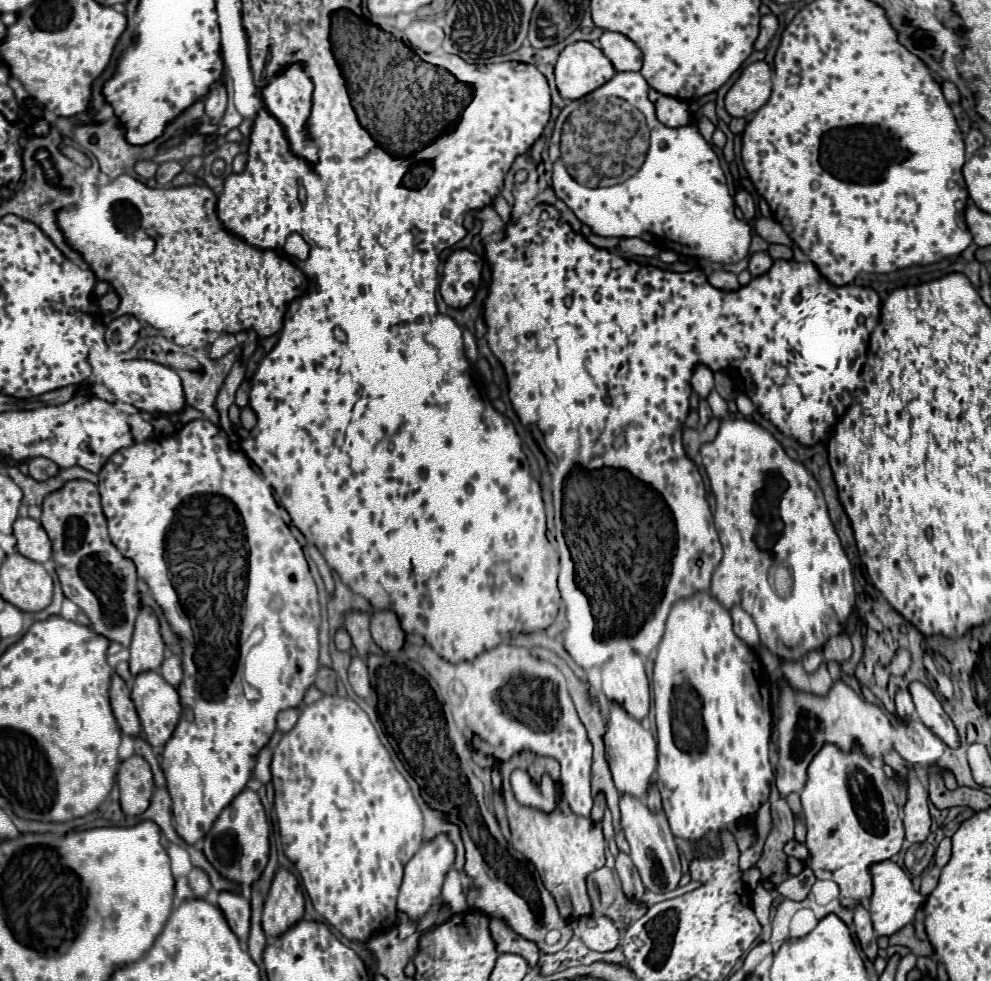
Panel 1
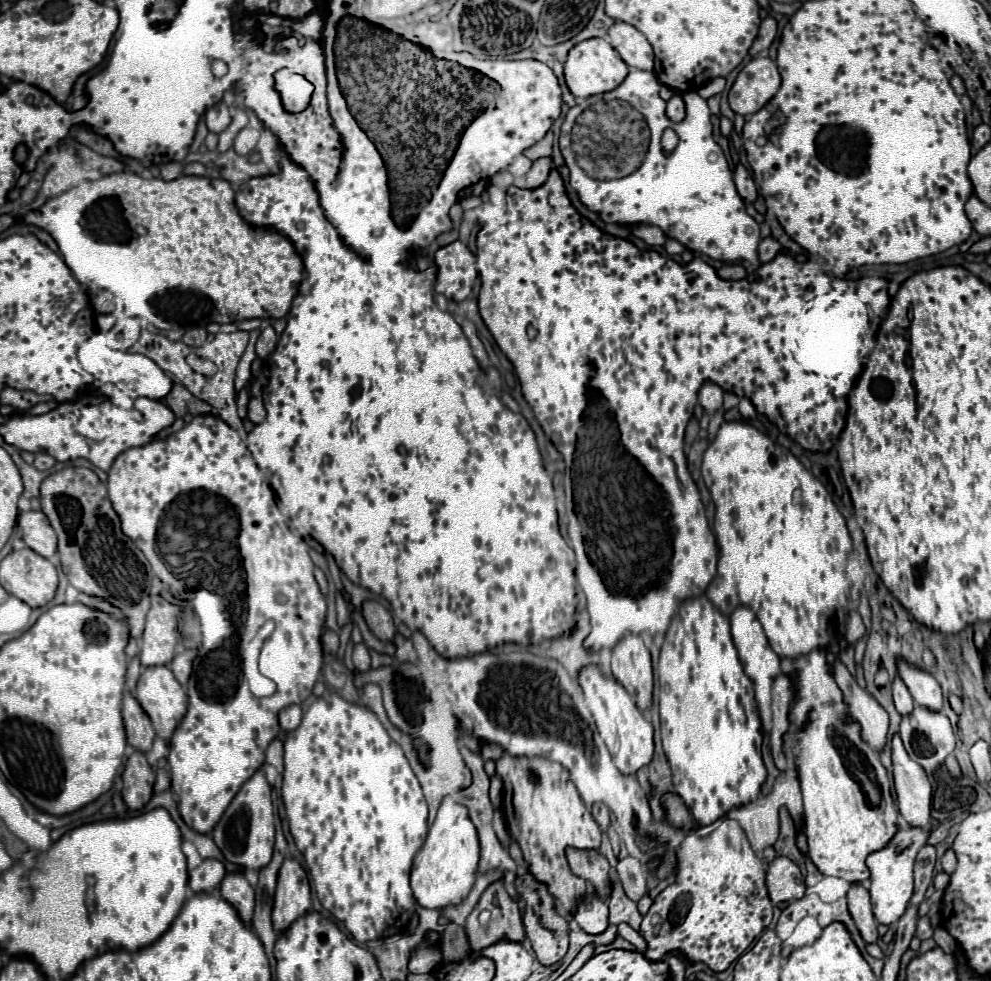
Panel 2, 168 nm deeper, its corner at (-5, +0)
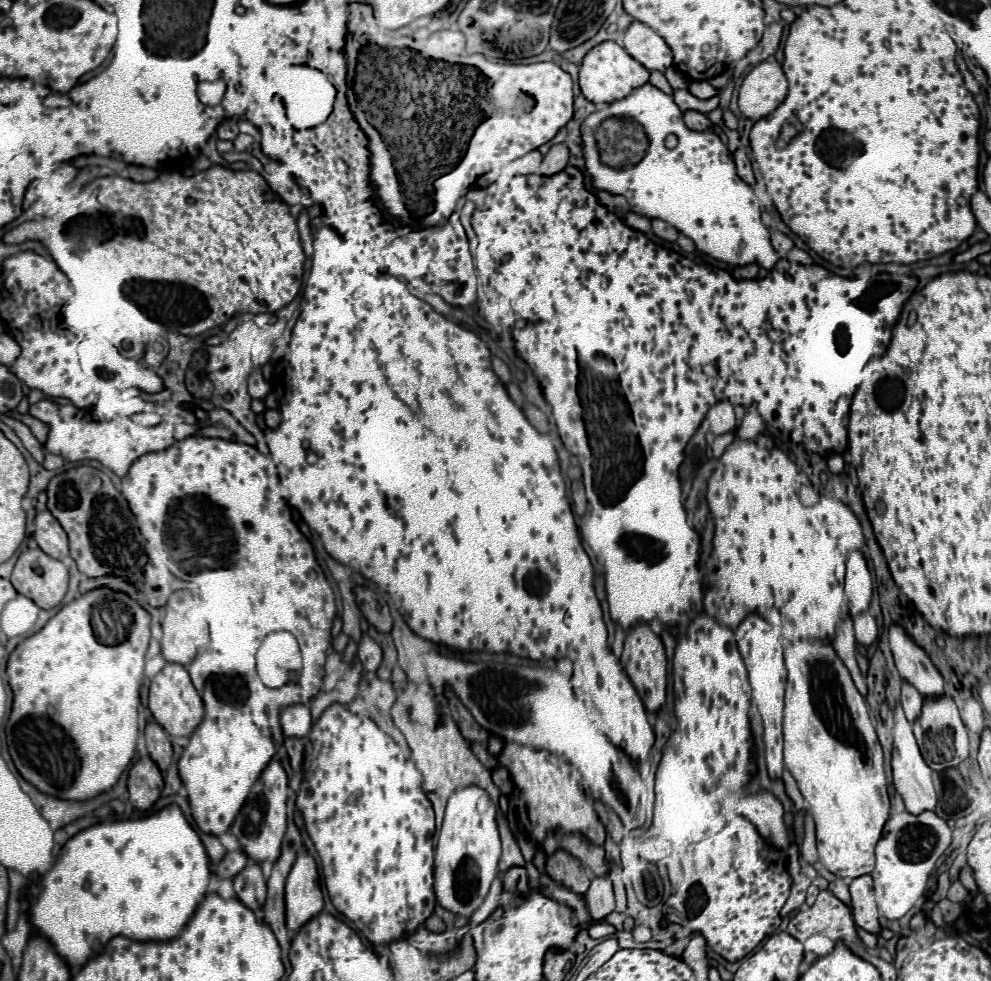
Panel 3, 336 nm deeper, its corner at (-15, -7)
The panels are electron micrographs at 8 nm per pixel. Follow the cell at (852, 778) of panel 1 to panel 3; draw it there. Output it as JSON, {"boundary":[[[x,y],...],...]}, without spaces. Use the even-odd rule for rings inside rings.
{"boundary":[[[794,640],[794,642],[790,642],[790,644],[786,646],[786,650],[784,650],[784,666],[786,666],[786,670],[788,670],[786,700],[784,700],[784,766],[790,770],[790,774],[792,774],[792,776],[794,776],[794,780],[798,782],[798,790],[800,790],[800,794],[804,796],[804,808],[802,808],[802,810],[796,810],[796,806],[794,806],[795,811],[804,811],[805,807],[810,808],[810,812],[812,812],[812,816],[814,816],[814,822],[816,822],[816,836],[818,836],[818,854],[820,854],[820,862],[822,862],[822,864],[824,864],[832,874],[836,874],[836,876],[840,876],[840,878],[858,878],[860,874],[870,874],[870,872],[874,870],[874,846],[876,846],[876,842],[882,838],[882,828],[884,828],[884,824],[886,824],[886,820],[888,820],[888,814],[890,814],[890,798],[888,798],[888,790],[886,790],[886,774],[884,774],[884,762],[882,762],[882,748],[880,748],[880,742],[878,742],[876,730],[874,730],[872,720],[870,720],[870,714],[868,714],[866,698],[856,690],[856,686],[854,686],[854,682],[852,682],[852,678],[850,678],[848,668],[846,668],[846,666],[844,666],[844,662],[840,660],[840,656],[838,656],[838,654],[836,654],[836,650],[832,648],[832,644],[830,644],[830,642],[826,642],[826,640]]]}

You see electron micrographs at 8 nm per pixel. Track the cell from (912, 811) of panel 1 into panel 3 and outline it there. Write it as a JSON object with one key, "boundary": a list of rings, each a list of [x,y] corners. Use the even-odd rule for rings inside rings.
{"boundary":[[[896,706],[896,724],[894,724],[894,750],[892,750],[892,782],[896,792],[904,798],[906,810],[912,814],[920,814],[924,810],[934,810],[936,806],[936,790],[932,784],[932,770],[924,762],[920,748],[916,744],[916,738],[912,734],[912,726],[906,720],[902,706]]]}

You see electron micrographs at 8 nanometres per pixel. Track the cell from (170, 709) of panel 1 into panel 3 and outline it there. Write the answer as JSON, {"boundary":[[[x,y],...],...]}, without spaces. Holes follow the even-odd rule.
{"boundary":[[[168,662],[158,676],[150,684],[150,696],[148,696],[148,706],[154,714],[154,720],[170,734],[170,736],[190,736],[196,726],[202,722],[204,716],[204,704],[200,694],[196,692],[188,670],[182,664],[172,664]]]}

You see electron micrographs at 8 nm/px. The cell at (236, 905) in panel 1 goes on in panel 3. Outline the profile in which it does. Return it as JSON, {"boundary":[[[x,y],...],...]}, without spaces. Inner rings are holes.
{"boundary":[[[256,862],[246,866],[234,876],[234,890],[250,910],[260,910],[266,900],[266,880],[262,876],[262,868]]]}

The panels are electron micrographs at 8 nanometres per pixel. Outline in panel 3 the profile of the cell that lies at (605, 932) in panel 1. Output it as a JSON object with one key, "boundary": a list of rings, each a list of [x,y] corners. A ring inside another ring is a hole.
{"boundary":[[[592,876],[590,888],[586,892],[586,902],[594,920],[602,920],[606,914],[610,914],[614,910],[612,882],[606,876]]]}

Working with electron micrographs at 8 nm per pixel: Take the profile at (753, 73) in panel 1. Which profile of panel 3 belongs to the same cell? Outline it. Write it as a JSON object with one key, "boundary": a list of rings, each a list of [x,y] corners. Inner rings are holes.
{"boundary":[[[772,58],[756,64],[744,78],[738,94],[738,106],[750,120],[768,116],[788,94],[788,80],[782,66]]]}

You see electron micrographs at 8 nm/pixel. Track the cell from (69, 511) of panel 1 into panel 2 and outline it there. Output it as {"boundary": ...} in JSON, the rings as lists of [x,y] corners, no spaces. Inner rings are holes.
{"boundary":[[[64,467],[62,471],[56,471],[42,481],[40,505],[42,505],[42,513],[48,517],[50,525],[58,535],[58,555],[60,555],[62,571],[68,577],[70,585],[82,593],[100,597],[110,605],[118,607],[126,617],[126,625],[130,627],[130,637],[140,639],[144,631],[144,617],[150,609],[150,593],[148,587],[144,585],[150,585],[154,573],[150,569],[148,559],[142,555],[136,543],[126,539],[126,535],[120,531],[120,519],[112,509],[112,503],[106,493],[106,485],[90,469]]]}

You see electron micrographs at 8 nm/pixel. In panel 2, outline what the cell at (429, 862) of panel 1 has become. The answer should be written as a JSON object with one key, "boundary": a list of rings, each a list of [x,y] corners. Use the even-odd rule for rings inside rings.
{"boundary":[[[444,799],[438,809],[438,817],[428,831],[422,849],[414,857],[410,887],[418,905],[426,909],[442,909],[452,903],[460,903],[472,889],[476,879],[478,863],[478,837],[472,821],[468,819],[466,807]]]}

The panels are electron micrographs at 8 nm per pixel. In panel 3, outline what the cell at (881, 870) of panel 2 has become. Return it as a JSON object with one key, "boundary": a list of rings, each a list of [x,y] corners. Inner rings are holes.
{"boundary":[[[910,812],[892,814],[884,824],[884,834],[876,844],[876,868],[872,870],[874,878],[874,896],[878,904],[878,912],[888,920],[900,920],[906,912],[910,912],[922,894],[928,888],[928,880],[938,858],[952,842],[952,830],[936,816],[936,812],[922,812],[918,816]]]}

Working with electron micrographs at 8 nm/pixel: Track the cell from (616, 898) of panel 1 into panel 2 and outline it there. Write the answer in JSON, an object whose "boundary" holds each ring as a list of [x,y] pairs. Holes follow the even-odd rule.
{"boundary":[[[566,849],[566,857],[572,873],[586,879],[600,899],[608,899],[612,895],[612,881],[608,879],[610,865],[604,855],[600,855],[598,851]]]}

